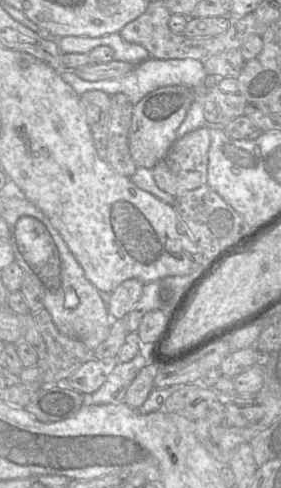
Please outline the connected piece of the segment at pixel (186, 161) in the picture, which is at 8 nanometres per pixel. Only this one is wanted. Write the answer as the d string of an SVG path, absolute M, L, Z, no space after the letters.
M205 125L199 129L185 134L177 139L163 159L152 168L156 185L174 197L207 184L208 152L211 144L210 126Z

